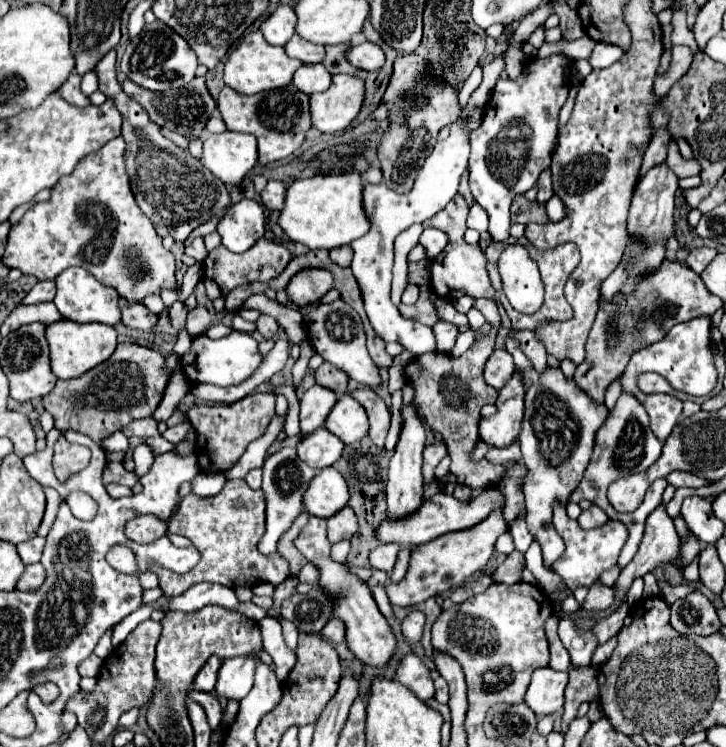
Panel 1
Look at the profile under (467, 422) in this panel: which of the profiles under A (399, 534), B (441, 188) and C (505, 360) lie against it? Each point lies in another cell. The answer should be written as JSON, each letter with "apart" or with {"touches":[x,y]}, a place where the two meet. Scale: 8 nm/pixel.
{"A":{"touches":[490,485]},"B":{"touches":[424,353]},"C":{"touches":[483,373]}}

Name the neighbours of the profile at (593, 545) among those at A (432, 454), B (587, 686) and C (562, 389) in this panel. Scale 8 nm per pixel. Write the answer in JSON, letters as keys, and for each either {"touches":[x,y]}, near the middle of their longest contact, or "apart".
{"A":"apart","B":"apart","C":{"touches":[556,530]}}

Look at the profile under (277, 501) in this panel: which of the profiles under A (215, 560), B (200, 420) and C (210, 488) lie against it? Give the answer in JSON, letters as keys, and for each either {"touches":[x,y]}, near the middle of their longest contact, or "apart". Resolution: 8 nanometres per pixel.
{"A":{"touches":[265,527]},"B":"apart","C":"apart"}

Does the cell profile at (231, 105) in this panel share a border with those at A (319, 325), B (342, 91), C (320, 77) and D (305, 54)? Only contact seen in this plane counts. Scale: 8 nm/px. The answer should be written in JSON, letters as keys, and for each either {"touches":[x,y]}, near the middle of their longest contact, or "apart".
{"A":"apart","B":{"touches":[309,112]},"C":{"touches":[300,90]},"D":"apart"}

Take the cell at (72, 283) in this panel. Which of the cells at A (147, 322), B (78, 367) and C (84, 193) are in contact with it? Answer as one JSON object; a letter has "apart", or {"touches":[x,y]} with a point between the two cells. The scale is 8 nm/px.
{"A":{"touches":[119,309]},"B":{"touches":[88,321]},"C":{"touches":[92,276]}}

